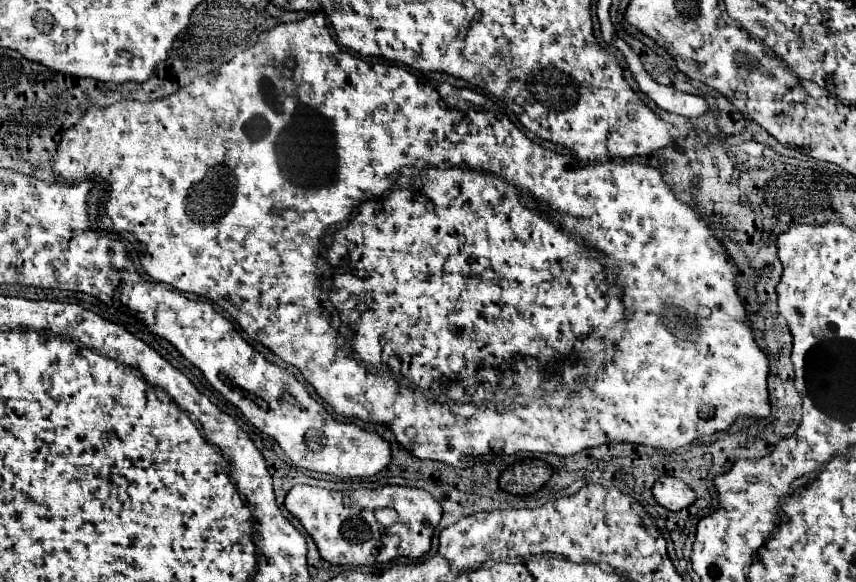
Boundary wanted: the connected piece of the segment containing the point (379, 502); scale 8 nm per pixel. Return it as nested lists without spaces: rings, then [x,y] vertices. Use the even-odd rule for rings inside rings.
[[[296,485],[288,491],[284,505],[314,539],[320,557],[332,565],[386,563],[400,555],[420,557],[430,549],[432,533],[442,519],[442,507],[432,493],[400,485],[384,485],[374,491],[330,491],[322,487]],[[384,507],[394,507],[398,511],[398,523],[392,527],[382,527],[374,519],[374,511]]]

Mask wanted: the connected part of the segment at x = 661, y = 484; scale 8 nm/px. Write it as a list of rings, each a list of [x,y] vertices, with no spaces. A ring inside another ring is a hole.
[[[670,475],[658,477],[652,487],[652,493],[654,493],[654,499],[670,511],[686,509],[696,501],[696,493],[692,491],[692,487],[686,485],[682,479],[670,477]]]

